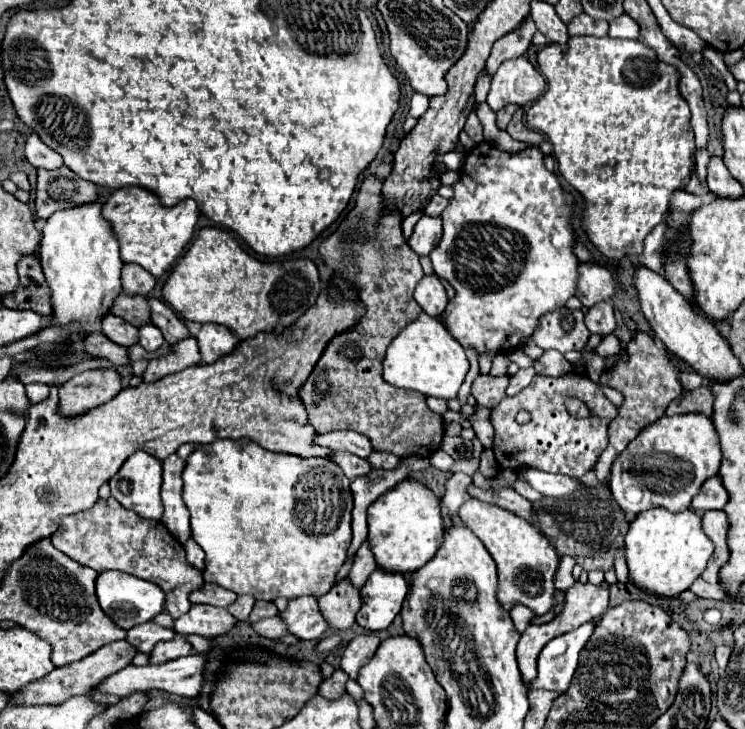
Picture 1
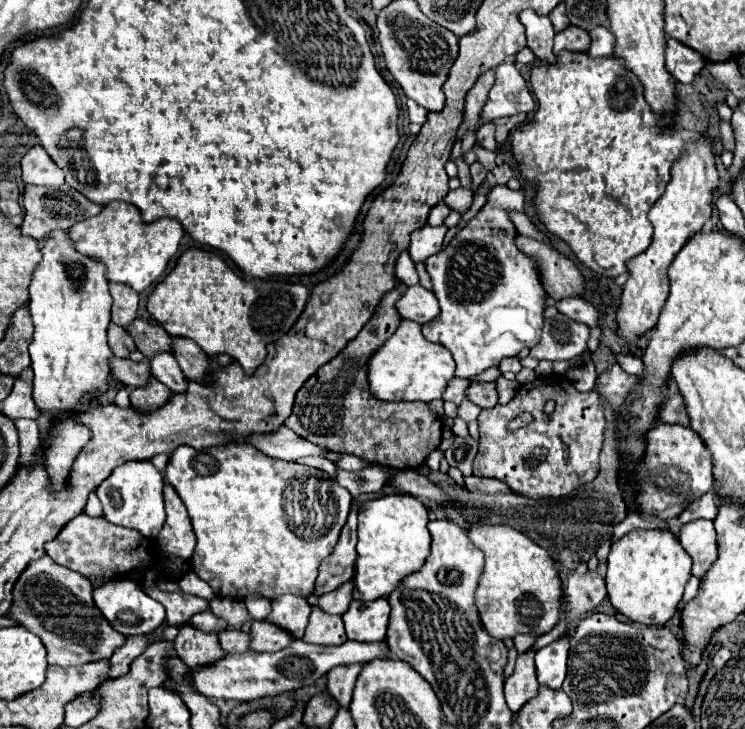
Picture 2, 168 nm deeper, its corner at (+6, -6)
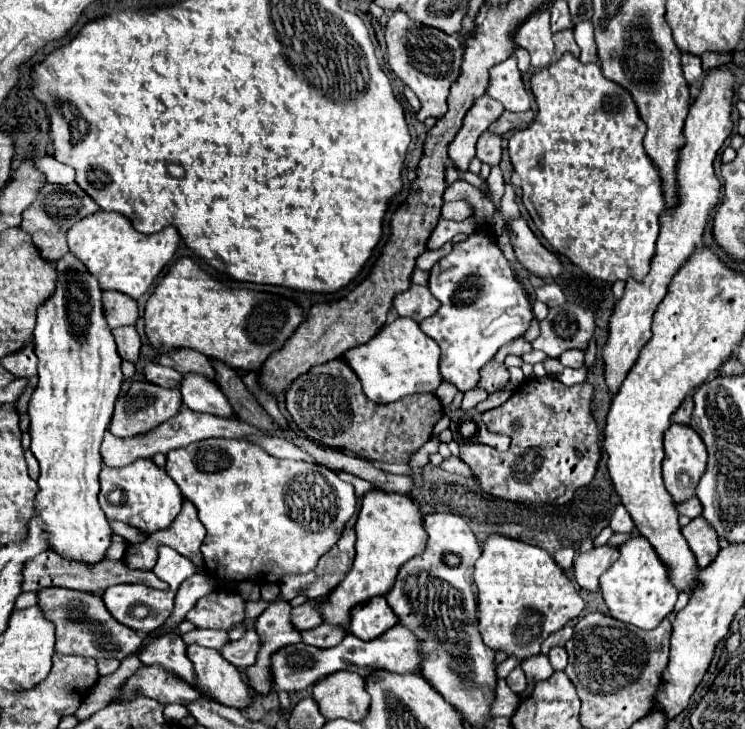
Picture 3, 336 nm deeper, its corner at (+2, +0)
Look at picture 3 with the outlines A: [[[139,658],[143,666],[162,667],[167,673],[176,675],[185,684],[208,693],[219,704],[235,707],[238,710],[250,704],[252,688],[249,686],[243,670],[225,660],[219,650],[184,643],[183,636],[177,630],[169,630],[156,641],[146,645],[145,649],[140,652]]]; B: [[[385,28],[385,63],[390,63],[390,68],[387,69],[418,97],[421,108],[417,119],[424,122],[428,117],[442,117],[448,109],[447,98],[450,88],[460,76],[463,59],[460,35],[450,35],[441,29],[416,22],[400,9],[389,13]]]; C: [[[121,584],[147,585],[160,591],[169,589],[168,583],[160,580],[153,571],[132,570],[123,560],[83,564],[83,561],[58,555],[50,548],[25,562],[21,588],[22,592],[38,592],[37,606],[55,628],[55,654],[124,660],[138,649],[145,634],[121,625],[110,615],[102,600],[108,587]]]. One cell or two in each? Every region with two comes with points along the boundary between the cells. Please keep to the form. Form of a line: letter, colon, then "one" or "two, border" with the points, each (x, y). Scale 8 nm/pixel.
A: two, border (187, 644), (186, 654), (195, 672), (197, 687)
B: one
C: two, border (38, 592), (43, 587), (66, 587), (88, 590), (101, 596)

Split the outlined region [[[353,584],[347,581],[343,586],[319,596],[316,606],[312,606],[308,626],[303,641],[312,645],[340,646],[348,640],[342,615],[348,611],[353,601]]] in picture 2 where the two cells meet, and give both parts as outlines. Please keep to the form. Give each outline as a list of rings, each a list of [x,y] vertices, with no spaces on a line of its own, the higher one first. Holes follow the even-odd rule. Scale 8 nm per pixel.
[[[347,581],[343,586],[325,595],[319,596],[316,606],[324,614],[344,615],[353,601],[353,584]]]
[[[315,606],[311,608],[312,612],[303,641],[312,645],[328,647],[340,646],[348,640],[341,615],[324,614]]]

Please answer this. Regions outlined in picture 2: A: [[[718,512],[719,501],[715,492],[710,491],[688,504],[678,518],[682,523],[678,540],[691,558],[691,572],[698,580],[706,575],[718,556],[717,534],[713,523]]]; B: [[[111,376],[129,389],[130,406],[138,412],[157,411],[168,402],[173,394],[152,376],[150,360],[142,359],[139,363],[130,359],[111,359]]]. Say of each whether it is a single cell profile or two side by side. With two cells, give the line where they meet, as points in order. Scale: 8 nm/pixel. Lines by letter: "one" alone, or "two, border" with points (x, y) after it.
A: two, border (712, 520), (698, 518), (682, 524)
B: two, border (152, 377), (142, 386), (129, 389)

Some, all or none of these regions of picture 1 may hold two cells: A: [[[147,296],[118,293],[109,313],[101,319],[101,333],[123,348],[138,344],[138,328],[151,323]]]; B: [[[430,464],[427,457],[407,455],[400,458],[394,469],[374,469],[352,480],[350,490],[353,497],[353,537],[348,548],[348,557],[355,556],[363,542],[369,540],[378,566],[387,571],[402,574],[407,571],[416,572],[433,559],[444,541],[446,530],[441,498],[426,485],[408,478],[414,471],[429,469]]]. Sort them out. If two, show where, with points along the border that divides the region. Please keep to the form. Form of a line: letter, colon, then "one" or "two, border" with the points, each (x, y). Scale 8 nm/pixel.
A: two, border (109, 313), (123, 318), (136, 327)
B: two, border (407, 478), (383, 492), (367, 508), (367, 539)

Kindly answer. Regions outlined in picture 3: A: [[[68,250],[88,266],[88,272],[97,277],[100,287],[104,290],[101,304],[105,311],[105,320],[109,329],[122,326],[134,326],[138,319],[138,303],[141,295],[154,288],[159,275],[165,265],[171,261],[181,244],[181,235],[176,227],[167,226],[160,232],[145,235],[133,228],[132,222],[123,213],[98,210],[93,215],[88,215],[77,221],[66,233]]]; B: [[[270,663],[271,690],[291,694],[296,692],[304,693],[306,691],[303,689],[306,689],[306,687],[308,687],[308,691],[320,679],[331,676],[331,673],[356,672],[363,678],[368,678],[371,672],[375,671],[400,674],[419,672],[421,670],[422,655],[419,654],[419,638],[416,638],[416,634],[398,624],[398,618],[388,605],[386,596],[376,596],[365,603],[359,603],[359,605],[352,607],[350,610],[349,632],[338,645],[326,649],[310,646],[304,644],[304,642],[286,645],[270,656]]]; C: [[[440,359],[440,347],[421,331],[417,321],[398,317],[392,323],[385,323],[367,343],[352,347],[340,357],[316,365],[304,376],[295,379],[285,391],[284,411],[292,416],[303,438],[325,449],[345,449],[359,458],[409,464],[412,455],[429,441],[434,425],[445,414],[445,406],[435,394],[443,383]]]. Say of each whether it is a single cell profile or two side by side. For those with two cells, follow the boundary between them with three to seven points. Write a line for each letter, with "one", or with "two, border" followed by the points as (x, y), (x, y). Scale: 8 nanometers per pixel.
A: two, border (104, 291), (107, 289), (121, 291), (136, 300)
B: two, border (397, 624), (369, 640), (364, 640), (349, 632)
C: two, border (340, 356), (355, 372), (365, 395), (375, 402), (389, 404), (411, 394), (434, 394)

